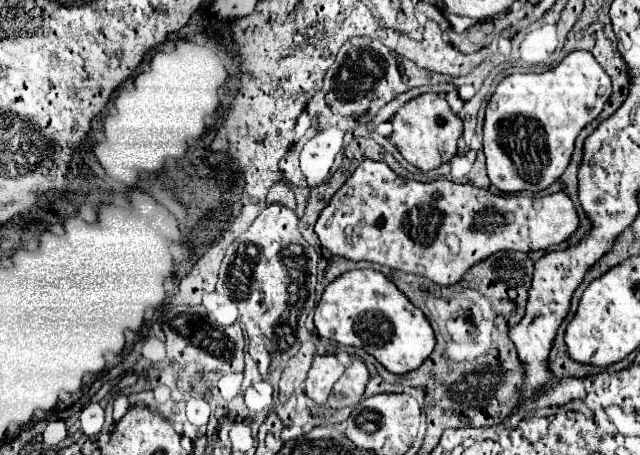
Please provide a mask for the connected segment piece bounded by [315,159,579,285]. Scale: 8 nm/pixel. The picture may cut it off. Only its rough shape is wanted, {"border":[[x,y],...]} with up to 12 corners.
{"border":[[363,161],[321,245],[455,285],[579,229],[565,191],[493,195]]}

